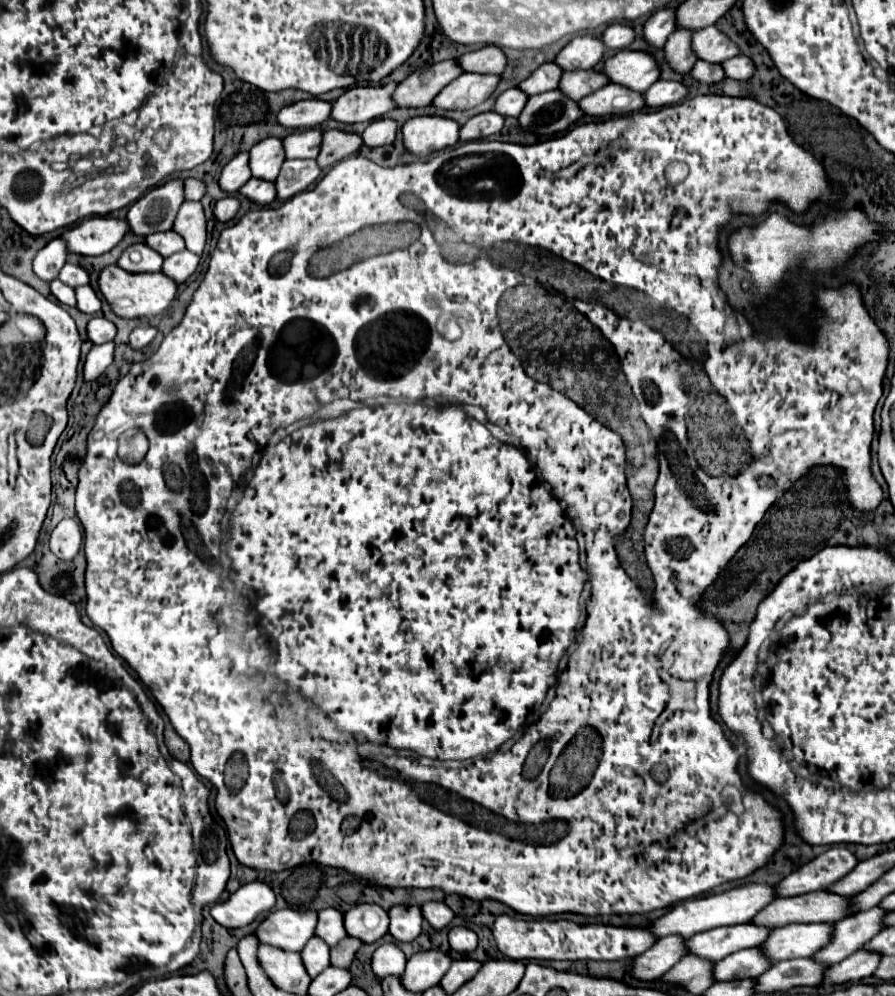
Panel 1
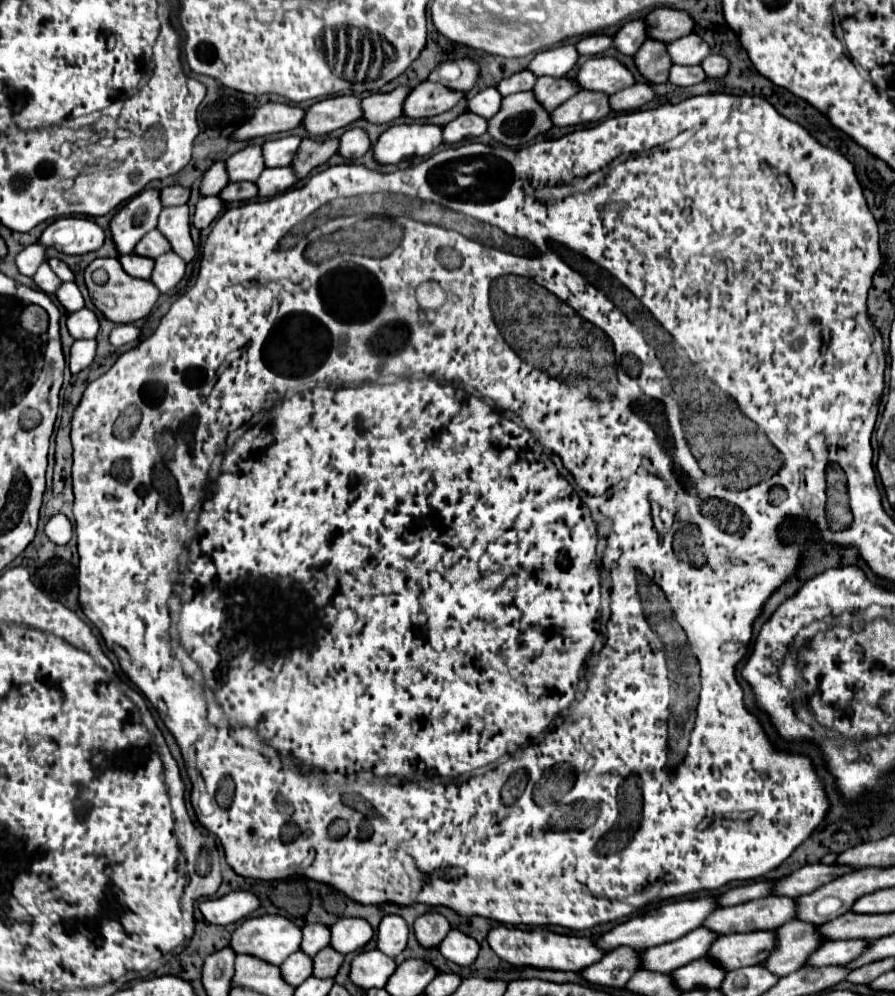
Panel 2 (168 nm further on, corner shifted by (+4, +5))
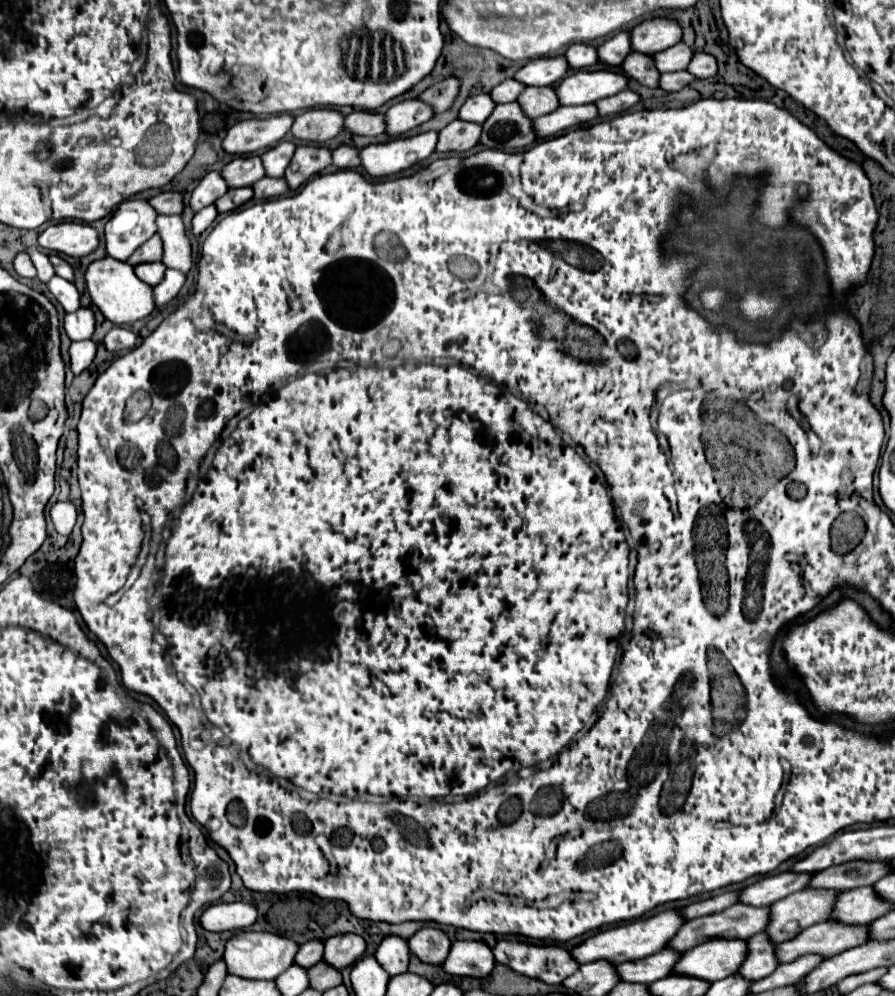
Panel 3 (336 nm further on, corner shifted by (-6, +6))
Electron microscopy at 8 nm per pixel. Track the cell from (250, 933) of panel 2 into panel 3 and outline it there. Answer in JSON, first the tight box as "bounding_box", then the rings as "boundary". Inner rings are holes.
{"bounding_box":[225,932,297,980],"boundary":[[[239,932],[225,944],[225,966],[227,974],[247,978],[247,980],[275,980],[281,972],[285,972],[297,954],[297,944],[285,936],[271,932]]]}

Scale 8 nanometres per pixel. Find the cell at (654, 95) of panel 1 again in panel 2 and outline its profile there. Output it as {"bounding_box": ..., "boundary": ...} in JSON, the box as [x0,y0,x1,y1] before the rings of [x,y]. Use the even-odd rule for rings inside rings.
{"bounding_box":[611,83,657,111],"boundary":[[[635,83],[631,89],[623,89],[611,95],[611,109],[613,111],[633,111],[653,101],[655,95],[657,93],[651,83]]]}

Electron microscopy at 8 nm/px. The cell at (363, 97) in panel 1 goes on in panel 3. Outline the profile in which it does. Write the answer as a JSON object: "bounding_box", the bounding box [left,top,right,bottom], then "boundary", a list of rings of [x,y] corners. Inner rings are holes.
{"bounding_box":[291,108,343,142],"boundary":[[[329,108],[307,110],[291,126],[291,134],[305,142],[325,142],[343,130],[343,116]]]}

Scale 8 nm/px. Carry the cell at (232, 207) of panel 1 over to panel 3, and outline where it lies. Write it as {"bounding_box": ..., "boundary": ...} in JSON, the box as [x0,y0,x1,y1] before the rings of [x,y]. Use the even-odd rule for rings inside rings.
{"bounding_box":[191,206,217,236],"boundary":[[[207,206],[207,208],[199,210],[199,212],[195,214],[195,218],[191,220],[191,232],[193,232],[195,236],[199,236],[201,232],[205,232],[205,230],[211,226],[211,222],[215,220],[215,216],[217,216],[215,206]]]}

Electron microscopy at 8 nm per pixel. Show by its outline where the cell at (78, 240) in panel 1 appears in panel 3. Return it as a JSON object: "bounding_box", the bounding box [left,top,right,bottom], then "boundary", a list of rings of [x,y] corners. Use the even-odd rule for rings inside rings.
{"bounding_box":[37,222,99,256],"boundary":[[[61,222],[47,226],[39,234],[37,244],[41,248],[57,250],[67,256],[87,256],[99,246],[99,238],[97,238],[97,230],[87,224]]]}

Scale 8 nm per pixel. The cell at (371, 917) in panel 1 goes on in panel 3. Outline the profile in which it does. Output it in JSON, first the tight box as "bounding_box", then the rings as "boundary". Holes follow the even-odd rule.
{"bounding_box":[323,934,365,972],"boundary":[[[339,934],[323,942],[323,962],[337,968],[339,972],[357,962],[365,952],[365,940],[357,934]]]}

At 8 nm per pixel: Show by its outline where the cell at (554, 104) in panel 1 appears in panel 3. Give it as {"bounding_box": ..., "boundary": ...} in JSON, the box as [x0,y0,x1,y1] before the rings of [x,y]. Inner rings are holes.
{"bounding_box":[479,102,537,152],"boundary":[[[517,102],[499,104],[493,110],[495,112],[489,116],[489,120],[481,124],[483,132],[479,144],[511,152],[527,148],[537,140],[531,130],[531,120],[521,112]]]}

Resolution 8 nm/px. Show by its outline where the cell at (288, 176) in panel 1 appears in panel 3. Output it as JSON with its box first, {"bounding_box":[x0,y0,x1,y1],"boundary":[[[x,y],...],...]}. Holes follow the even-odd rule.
{"bounding_box":[253,178,289,200],"boundary":[[[261,178],[253,188],[253,200],[269,200],[277,196],[285,196],[289,192],[285,178]]]}

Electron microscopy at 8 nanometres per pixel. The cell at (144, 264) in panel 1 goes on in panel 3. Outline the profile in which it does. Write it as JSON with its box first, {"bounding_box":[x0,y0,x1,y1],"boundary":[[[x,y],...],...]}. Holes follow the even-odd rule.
{"bounding_box":[135,262,165,288],"boundary":[[[151,262],[151,264],[139,264],[135,268],[135,274],[139,280],[143,280],[145,284],[149,284],[151,288],[157,286],[163,276],[165,276],[165,266],[161,262]]]}

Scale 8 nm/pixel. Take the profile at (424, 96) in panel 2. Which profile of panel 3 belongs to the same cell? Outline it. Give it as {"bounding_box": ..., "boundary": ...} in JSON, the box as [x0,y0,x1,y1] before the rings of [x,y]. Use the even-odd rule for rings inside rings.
{"bounding_box":[385,100,433,136],"boundary":[[[403,100],[385,112],[385,134],[401,136],[411,128],[427,122],[431,116],[433,110],[421,100]]]}

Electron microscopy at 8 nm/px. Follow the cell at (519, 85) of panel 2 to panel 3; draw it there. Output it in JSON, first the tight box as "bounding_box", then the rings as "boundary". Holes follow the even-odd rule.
{"bounding_box":[491,78,525,104],"boundary":[[[513,78],[499,82],[493,90],[491,90],[491,98],[495,104],[507,104],[507,102],[515,102],[517,96],[521,94],[525,86],[521,86],[521,82],[515,82]]]}

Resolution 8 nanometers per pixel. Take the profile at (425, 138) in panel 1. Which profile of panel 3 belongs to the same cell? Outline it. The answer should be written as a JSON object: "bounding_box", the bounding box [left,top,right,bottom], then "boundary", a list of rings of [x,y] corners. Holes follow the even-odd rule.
{"bounding_box":[359,132,437,176],"boundary":[[[423,132],[411,138],[393,138],[385,144],[371,144],[359,152],[363,170],[373,176],[399,174],[429,158],[437,144],[437,132]]]}

